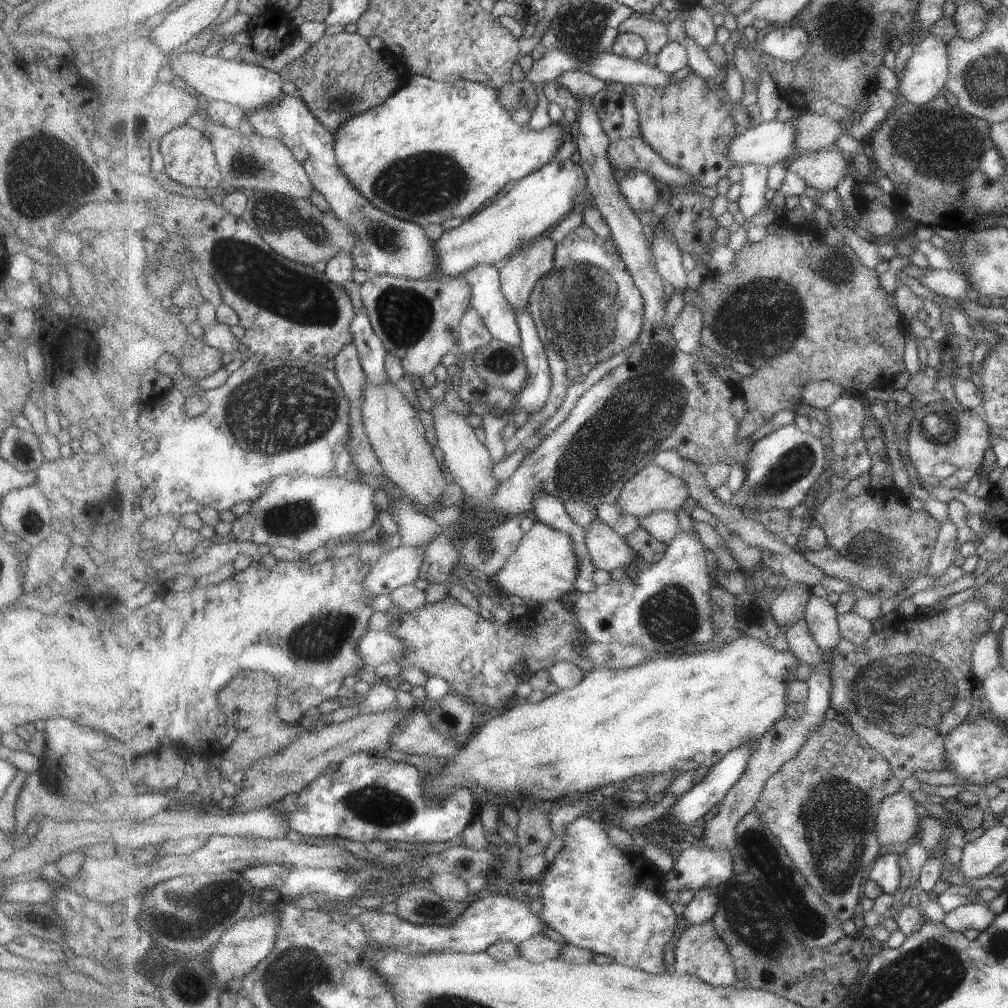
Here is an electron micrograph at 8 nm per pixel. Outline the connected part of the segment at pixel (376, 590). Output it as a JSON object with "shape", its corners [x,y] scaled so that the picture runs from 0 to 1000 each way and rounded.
{"shape":[[[399,541],[381,549],[369,560],[370,565],[362,578],[372,590],[389,589],[403,580],[410,580],[419,569],[420,546]]]}

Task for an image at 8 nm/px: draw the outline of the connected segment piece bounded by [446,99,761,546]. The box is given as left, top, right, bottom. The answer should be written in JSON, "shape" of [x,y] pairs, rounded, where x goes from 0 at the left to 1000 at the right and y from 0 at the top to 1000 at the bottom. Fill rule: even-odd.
{"shape":[[[584,98],[576,99],[576,111],[574,117],[574,131],[572,147],[576,153],[575,163],[579,165],[583,173],[585,190],[590,202],[606,226],[609,238],[614,244],[618,259],[624,266],[628,277],[636,286],[641,297],[642,316],[640,328],[626,343],[626,350],[622,358],[614,364],[607,366],[599,375],[585,384],[575,395],[571,403],[565,409],[564,414],[552,426],[542,437],[520,456],[512,469],[502,473],[496,481],[495,487],[490,494],[482,500],[461,502],[461,506],[448,520],[442,522],[445,528],[445,537],[452,542],[455,536],[466,526],[475,521],[487,521],[499,515],[531,508],[530,491],[533,488],[551,490],[554,494],[562,497],[574,496],[585,499],[588,503],[591,500],[609,500],[616,494],[620,482],[636,466],[649,461],[651,452],[657,447],[673,447],[682,455],[702,463],[719,458],[722,460],[733,460],[738,466],[741,465],[741,458],[748,444],[748,441],[755,437],[750,433],[742,436],[733,435],[735,417],[739,416],[743,408],[742,398],[736,385],[724,381],[714,372],[707,368],[707,363],[702,359],[702,353],[690,353],[680,350],[673,345],[672,337],[665,326],[661,324],[661,308],[663,308],[663,290],[659,284],[658,272],[652,265],[650,249],[643,242],[639,222],[635,213],[628,207],[628,204],[617,192],[614,173],[609,165],[605,153],[605,137],[601,135],[600,125],[597,123],[595,112]]]}

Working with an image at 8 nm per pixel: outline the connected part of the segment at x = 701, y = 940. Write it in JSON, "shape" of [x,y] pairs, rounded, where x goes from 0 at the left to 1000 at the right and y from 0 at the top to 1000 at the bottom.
{"shape":[[[706,914],[697,918],[678,917],[672,930],[670,964],[693,968],[709,979],[729,978],[733,971],[731,969],[731,953],[723,941],[723,937],[712,927]]]}

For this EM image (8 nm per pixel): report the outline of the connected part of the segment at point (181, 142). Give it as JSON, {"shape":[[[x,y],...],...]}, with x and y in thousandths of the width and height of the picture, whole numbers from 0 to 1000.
{"shape":[[[185,123],[163,134],[158,141],[146,149],[162,170],[176,182],[190,187],[214,187],[222,182],[222,172],[218,169],[216,155],[210,139],[198,130]]]}

